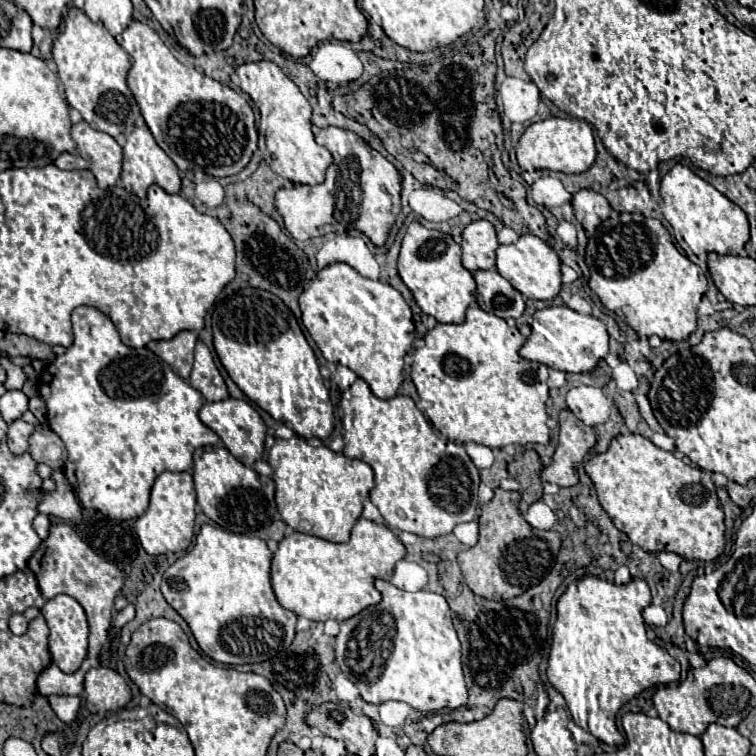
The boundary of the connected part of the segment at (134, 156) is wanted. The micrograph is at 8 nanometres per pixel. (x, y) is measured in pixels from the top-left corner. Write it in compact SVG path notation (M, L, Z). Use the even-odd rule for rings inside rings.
M139 127L133 129L127 137L127 143L123 147L123 173L121 173L121 181L125 183L125 175L131 187L131 193L135 193L137 197L143 199L143 195L147 193L149 185L159 185L161 189L165 189L167 193L179 193L181 189L181 179L179 179L179 169L177 165L171 161L171 157L155 143L151 131L147 127Z

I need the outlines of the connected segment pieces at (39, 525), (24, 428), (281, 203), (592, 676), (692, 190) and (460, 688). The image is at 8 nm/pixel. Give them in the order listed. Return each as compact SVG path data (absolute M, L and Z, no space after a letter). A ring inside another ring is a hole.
M38 514L33 519L33 527L39 537L45 540L49 535L50 519L48 515Z
M17 419L9 425L9 431L7 431L7 447L11 449L11 453L15 455L23 455L27 451L27 437L31 435L35 427L25 423L23 419Z
M325 127L315 131L315 141L331 151L333 163L327 167L325 181L319 187L297 185L291 189L279 189L275 193L275 207L283 217L285 229L293 239L299 241L323 237L327 233L347 233L349 229L359 229L371 239L373 245L383 247L389 229L401 211L399 171L353 131ZM355 193L361 193L359 205Z
M593 575L569 583L557 601L557 621L553 625L553 645L547 667L549 683L563 695L573 721L607 745L619 747L625 743L623 735L617 731L615 715L629 699L647 687L679 681L679 663L645 635L641 613L649 603L651 593L647 581L633 579L625 585L615 585Z
M677 163L661 179L661 197L661 213L671 223L673 235L685 253L690 251L701 259L705 259L711 251L719 255L739 255L749 241L747 215L713 185L697 177L689 167Z
M375 581L375 587L383 595L381 603L341 623L335 641L341 673L357 685L367 703L395 699L417 711L463 707L467 703L467 687L462 671L462 647L445 597L425 589L409 593L389 581Z

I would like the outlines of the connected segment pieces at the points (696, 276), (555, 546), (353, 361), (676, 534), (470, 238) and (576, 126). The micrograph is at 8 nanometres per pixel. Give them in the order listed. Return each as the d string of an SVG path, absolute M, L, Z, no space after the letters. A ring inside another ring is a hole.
M611 213L607 221L603 221L595 235L587 243L585 263L591 271L589 287L601 299L601 303L613 311L625 325L629 325L639 337L657 335L669 341L685 341L695 331L697 321L697 305L701 297L707 293L707 277L691 263L685 255L681 255L671 241L669 231L663 227L659 219L647 219L641 213Z
M495 489L495 497L483 505L479 517L479 543L473 549L459 553L459 567L469 589L475 595L503 601L525 593L531 585L539 583L555 565L561 547L557 531L533 529L519 513L511 491Z
M335 263L317 273L309 289L301 293L299 305L303 311L301 321L305 329L309 331L309 335L313 337L315 345L319 347L319 351L327 361L345 365L351 371L355 371L361 379L367 381L367 385L371 385L371 391L377 397L391 399L397 395L397 389L403 381L403 355L411 349L413 333L415 333L415 325L411 321L411 309L397 289L381 281L371 281L367 277L361 277L347 263Z
M641 435L615 437L605 453L585 463L597 497L613 525L649 553L673 551L683 559L713 561L725 549L723 509L711 473L689 467Z
M473 221L463 229L463 267L471 273L477 269L495 269L497 249L495 229L489 221Z
M549 117L545 121L533 123L521 135L517 147L517 161L519 167L525 171L549 169L549 171L563 171L563 173L583 173L595 161L595 139L593 129L587 121L573 119L573 117Z

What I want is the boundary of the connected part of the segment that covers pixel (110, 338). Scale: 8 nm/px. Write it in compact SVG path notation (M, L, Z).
M77 307L71 313L71 323L73 323L73 335L75 341L71 347L67 347L67 351L59 357L55 357L55 361L51 365L47 365L47 369L41 373L39 379L39 395L45 401L47 407L47 421L49 427L61 437L61 441L65 443L67 449L67 461L65 461L65 477L71 483L79 503L89 509L89 511L97 511L107 519L113 521L127 521L127 519L137 519L145 513L147 505L149 505L149 491L153 487L153 481L159 473L163 471L187 471L193 467L193 451L197 447L207 447L207 445L221 445L221 439L215 431L211 431L207 425L201 423L201 419L197 417L201 405L203 405L203 397L197 389L193 389L185 379L181 379L177 373L173 373L173 369L169 365L165 365L165 361L161 357L157 357L153 351L149 349L141 349L135 351L133 347L127 347L121 343L119 333L115 329L115 325L111 323L111 319L107 315L103 315L99 309L95 307Z

